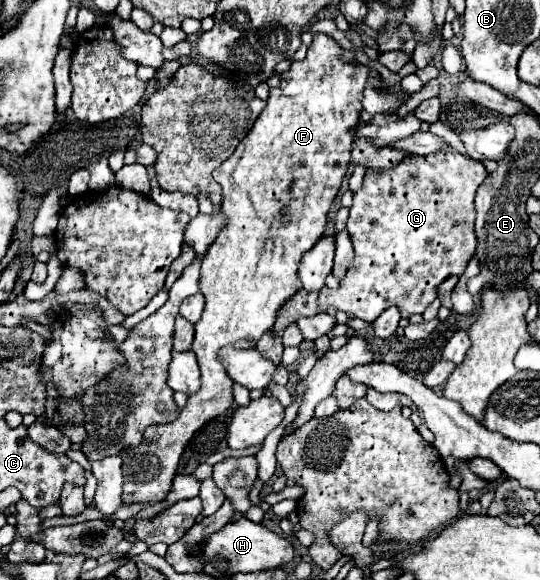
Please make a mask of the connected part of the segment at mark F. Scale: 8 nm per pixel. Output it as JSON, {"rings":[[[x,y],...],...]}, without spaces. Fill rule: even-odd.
{"rings":[[[323,33],[313,35],[313,43],[307,49],[303,61],[293,61],[289,71],[281,75],[279,89],[269,91],[269,99],[257,121],[253,123],[247,137],[237,145],[235,153],[215,169],[215,181],[223,187],[221,213],[227,217],[227,227],[217,235],[215,243],[207,249],[201,263],[199,289],[205,297],[205,309],[201,321],[195,325],[193,353],[201,367],[201,389],[193,393],[187,407],[181,411],[177,421],[167,425],[153,425],[143,435],[143,443],[123,457],[123,501],[153,505],[161,501],[173,483],[177,465],[187,441],[194,437],[209,421],[227,411],[233,403],[231,385],[233,381],[223,373],[217,353],[225,345],[253,347],[257,339],[271,329],[279,307],[301,289],[297,275],[299,261],[321,237],[327,225],[327,213],[333,199],[339,193],[341,181],[347,173],[351,159],[351,143],[355,139],[353,129],[359,123],[363,89],[371,73],[369,65],[345,63],[341,59],[339,43]]]}

